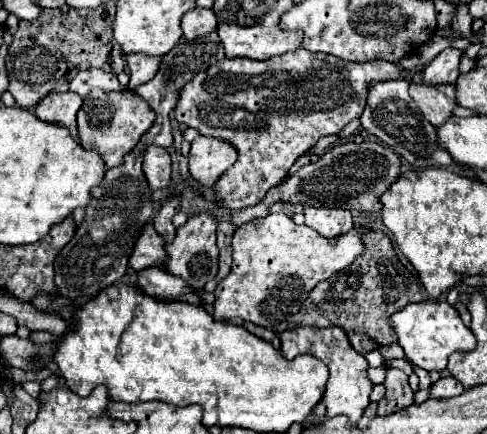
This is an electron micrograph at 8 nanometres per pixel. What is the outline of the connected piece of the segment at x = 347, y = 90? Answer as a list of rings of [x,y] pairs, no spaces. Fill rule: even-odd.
[[[304,48],[274,56],[266,62],[254,62],[248,58],[224,58],[208,70],[198,72],[188,84],[184,84],[184,88],[180,90],[180,100],[174,108],[174,116],[178,122],[196,128],[202,136],[226,140],[238,150],[236,164],[216,182],[216,202],[222,208],[242,210],[258,204],[270,188],[284,182],[290,166],[302,154],[306,154],[322,136],[338,134],[350,120],[358,118],[366,104],[368,84],[400,78],[412,80],[406,70],[386,60],[344,62],[328,54],[312,54]]]

